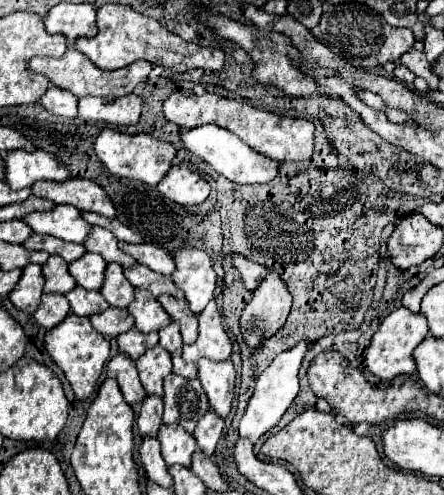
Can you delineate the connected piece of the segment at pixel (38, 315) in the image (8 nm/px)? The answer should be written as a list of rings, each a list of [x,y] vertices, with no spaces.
[[[46,293],[42,295],[42,301],[40,301],[40,307],[38,311],[34,313],[34,319],[46,327],[46,329],[52,329],[56,327],[58,323],[62,323],[62,319],[66,319],[66,315],[70,313],[70,303],[64,295],[58,295],[58,293]]]

